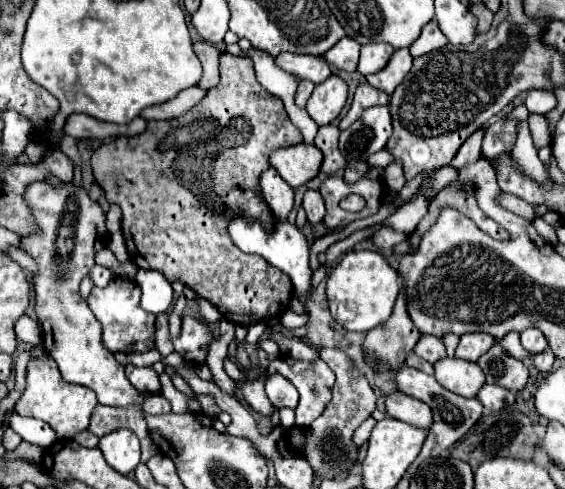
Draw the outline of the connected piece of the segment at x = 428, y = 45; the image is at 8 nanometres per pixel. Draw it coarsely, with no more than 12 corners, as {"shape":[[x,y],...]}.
{"shape":[[436,19],[424,25],[420,37],[412,43],[410,53],[420,57],[444,47]]}

